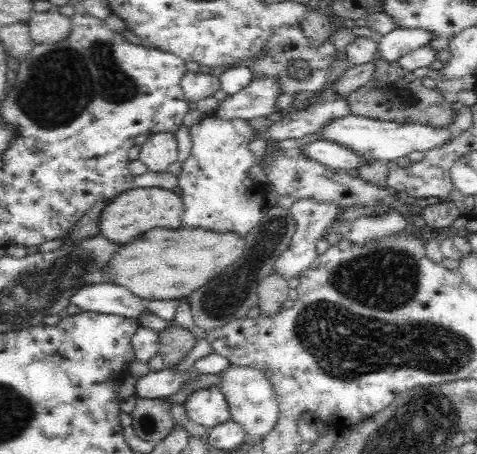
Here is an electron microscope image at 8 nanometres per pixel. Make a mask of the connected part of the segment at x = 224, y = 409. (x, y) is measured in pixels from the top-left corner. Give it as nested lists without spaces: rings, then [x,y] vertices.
[[[216,386],[198,389],[184,403],[188,418],[203,428],[214,428],[230,419],[227,400]]]

